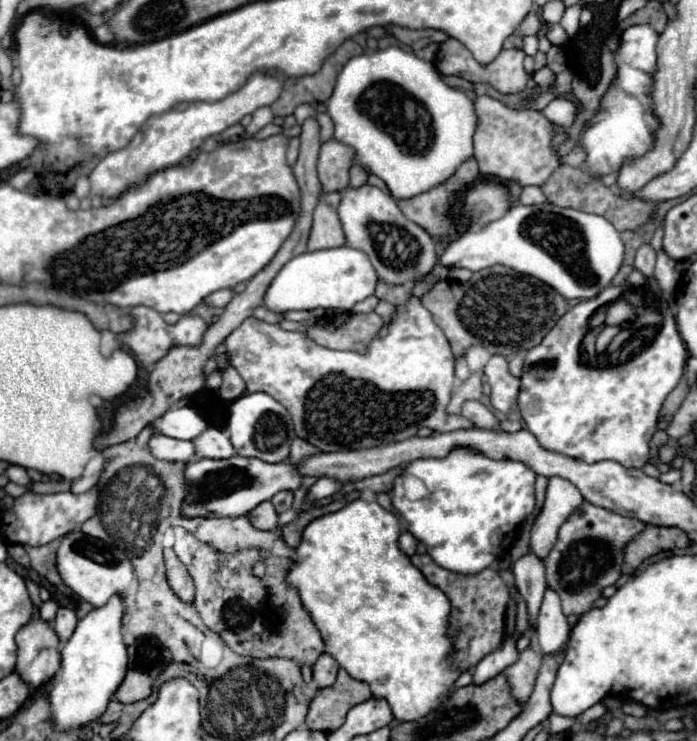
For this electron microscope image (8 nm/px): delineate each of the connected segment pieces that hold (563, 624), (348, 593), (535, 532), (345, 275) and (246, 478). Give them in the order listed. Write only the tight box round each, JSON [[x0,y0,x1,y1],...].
[[537,590,571,656],[287,498,459,722],[529,478,583,558],[263,246,375,314],[183,456,303,516]]

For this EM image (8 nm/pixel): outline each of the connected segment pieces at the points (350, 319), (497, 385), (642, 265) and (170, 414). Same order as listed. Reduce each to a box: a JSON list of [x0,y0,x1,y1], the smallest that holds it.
[[299,312,383,352],[485,356,521,414],[635,246,655,280],[157,406,207,440]]

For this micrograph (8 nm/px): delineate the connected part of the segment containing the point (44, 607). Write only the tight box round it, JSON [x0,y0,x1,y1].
[39,598,59,622]

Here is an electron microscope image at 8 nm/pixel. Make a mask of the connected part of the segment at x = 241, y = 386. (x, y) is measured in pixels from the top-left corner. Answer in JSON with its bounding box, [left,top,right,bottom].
[219,368,247,400]

